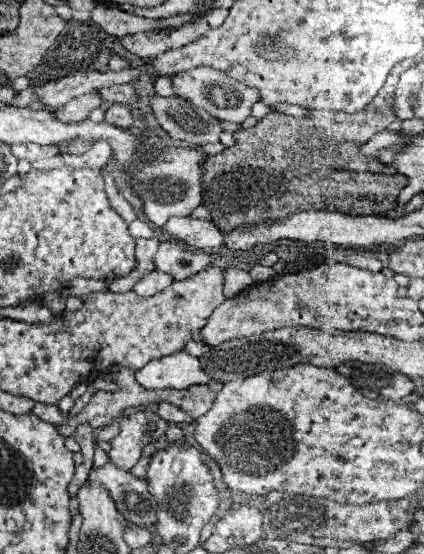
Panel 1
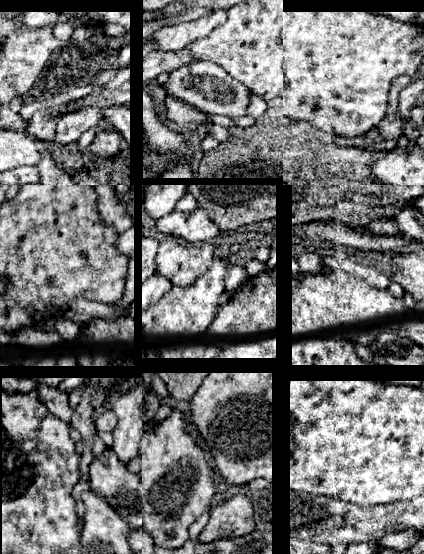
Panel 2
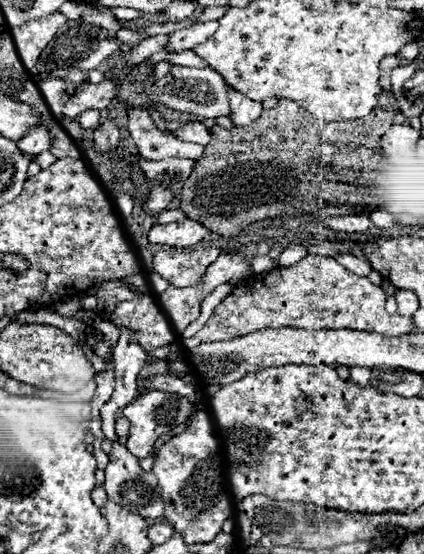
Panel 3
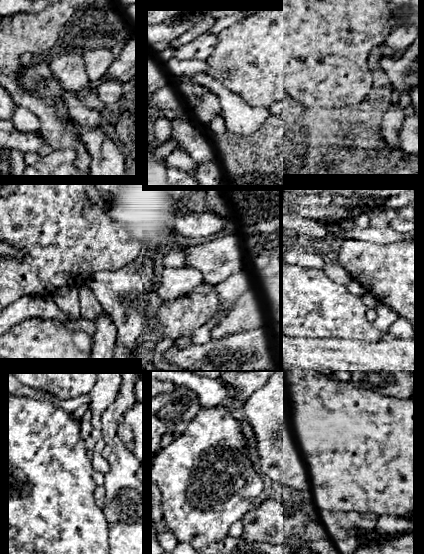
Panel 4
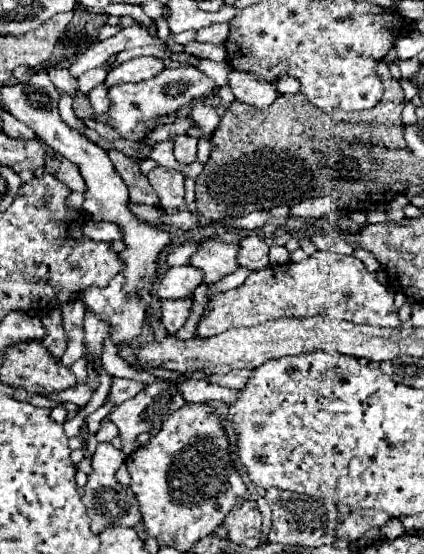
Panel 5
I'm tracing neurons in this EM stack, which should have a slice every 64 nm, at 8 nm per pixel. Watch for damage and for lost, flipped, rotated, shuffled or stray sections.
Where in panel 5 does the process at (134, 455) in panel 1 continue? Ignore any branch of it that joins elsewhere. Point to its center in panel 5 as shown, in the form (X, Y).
(161, 399)

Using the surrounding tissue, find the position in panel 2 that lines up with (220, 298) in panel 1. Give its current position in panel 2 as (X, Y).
(214, 304)

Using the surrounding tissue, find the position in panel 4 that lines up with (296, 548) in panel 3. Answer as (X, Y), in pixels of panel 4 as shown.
(307, 538)

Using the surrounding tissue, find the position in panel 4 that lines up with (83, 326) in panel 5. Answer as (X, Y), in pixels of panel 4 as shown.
(95, 309)

